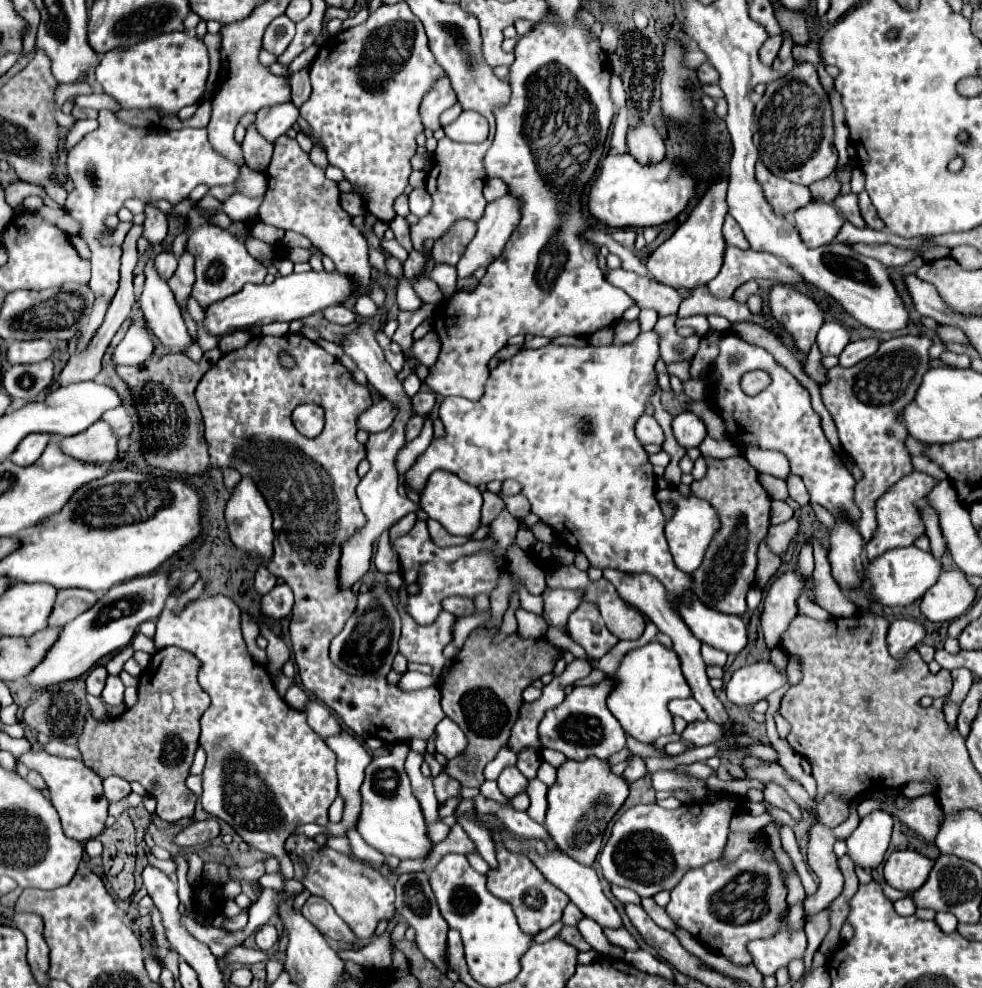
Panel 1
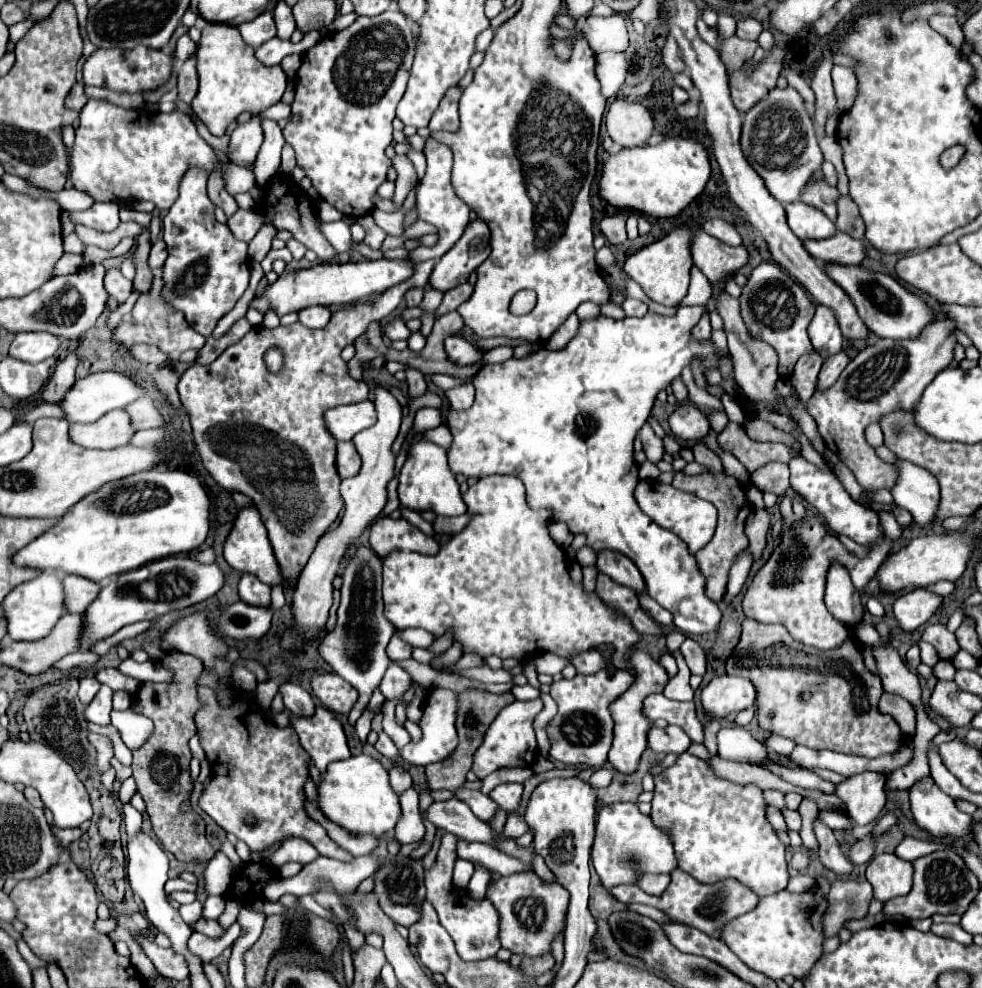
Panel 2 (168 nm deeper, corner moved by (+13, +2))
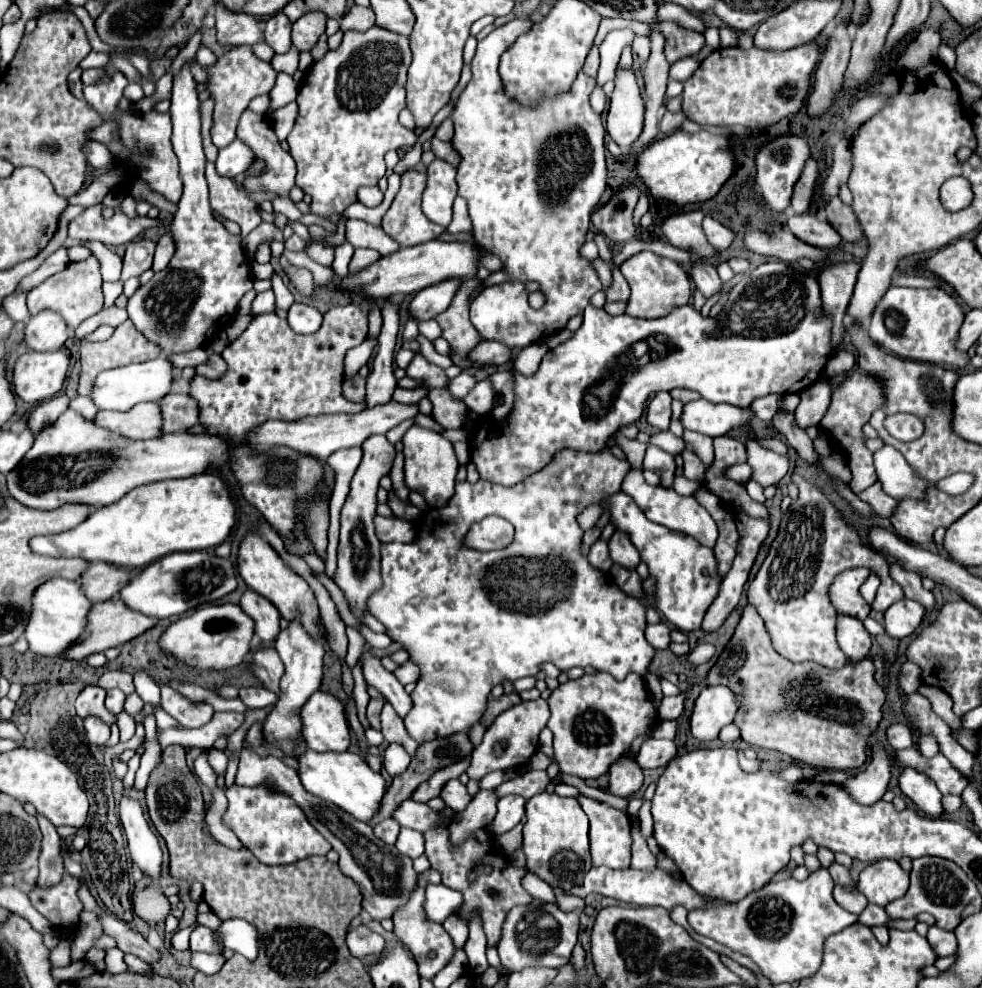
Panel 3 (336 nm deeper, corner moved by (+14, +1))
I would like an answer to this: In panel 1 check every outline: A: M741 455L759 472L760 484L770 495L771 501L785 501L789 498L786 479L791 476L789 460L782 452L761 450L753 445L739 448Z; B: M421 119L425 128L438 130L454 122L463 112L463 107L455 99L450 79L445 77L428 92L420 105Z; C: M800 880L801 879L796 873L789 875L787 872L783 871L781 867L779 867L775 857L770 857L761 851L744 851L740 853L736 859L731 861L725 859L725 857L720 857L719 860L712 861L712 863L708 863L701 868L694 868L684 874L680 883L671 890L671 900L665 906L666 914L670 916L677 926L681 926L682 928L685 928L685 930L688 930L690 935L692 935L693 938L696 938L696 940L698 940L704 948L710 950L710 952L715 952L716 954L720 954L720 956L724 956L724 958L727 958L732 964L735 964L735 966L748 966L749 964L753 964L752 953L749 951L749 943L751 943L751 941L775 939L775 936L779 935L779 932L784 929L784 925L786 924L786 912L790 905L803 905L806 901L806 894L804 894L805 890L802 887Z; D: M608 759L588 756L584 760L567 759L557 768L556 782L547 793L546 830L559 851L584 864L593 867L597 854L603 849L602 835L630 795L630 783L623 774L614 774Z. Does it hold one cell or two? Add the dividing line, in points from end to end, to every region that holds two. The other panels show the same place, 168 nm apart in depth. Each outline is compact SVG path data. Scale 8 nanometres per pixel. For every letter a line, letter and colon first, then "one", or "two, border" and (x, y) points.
A: two, border (759, 473), (768, 473), (785, 481)
B: two, border (455, 100), (439, 117), (439, 122), (442, 126)
C: two, border (782, 870), (780, 872), (787, 889), (786, 901), (789, 906)
D: one

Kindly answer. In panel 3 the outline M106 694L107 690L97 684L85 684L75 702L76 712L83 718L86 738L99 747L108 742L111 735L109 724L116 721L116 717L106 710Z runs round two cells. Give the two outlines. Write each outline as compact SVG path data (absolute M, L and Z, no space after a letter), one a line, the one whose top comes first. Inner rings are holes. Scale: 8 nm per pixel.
M85 684L84 690L78 695L75 708L80 718L97 716L106 724L112 724L116 717L106 710L105 698L107 690L97 684Z
M89 716L83 718L84 731L86 732L86 738L91 741L95 746L103 746L108 742L111 735L111 727L103 719L97 716Z

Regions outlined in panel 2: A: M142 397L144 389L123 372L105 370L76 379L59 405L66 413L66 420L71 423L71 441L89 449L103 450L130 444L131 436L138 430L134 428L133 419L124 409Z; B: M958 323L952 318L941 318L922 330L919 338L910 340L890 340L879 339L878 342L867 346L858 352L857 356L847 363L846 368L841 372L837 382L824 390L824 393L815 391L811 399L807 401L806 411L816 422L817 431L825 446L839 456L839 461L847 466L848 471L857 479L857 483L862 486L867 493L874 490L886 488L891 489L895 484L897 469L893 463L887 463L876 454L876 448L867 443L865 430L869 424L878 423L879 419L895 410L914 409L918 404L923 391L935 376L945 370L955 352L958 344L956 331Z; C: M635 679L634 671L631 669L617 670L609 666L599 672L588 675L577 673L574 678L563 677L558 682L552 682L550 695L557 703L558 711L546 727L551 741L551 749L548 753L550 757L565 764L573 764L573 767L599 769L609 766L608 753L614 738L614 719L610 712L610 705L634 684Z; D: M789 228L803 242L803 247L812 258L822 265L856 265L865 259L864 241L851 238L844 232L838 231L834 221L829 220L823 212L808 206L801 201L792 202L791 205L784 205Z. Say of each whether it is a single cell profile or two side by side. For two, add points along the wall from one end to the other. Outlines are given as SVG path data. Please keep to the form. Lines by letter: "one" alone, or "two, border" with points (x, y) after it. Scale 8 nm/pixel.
A: two, border (123, 409), (112, 409), (94, 421), (73, 422), (71, 424)
B: one
C: one
D: two, border (837, 230), (830, 237), (801, 240)

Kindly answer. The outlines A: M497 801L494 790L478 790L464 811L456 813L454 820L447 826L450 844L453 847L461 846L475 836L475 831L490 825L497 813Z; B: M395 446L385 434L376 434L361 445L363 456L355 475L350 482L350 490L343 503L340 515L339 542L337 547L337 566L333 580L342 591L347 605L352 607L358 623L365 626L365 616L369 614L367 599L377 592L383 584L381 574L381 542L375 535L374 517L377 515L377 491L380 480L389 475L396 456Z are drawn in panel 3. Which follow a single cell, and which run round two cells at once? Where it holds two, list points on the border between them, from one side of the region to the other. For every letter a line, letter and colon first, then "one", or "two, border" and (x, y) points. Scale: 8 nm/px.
A: one
B: one

